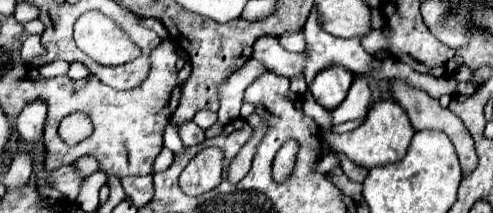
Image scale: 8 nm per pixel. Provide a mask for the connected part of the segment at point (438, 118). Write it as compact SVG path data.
M391 84L391 90L393 90L393 96L395 100L403 106L403 110L407 112L409 120L411 120L411 126L415 130L441 130L449 136L449 140L453 142L455 150L457 150L457 156L461 160L461 168L463 168L463 174L471 174L475 168L477 168L477 152L475 152L475 142L473 138L469 136L469 130L465 128L465 124L447 108L441 108L439 106L439 100L431 98L431 96L425 96L421 90L415 90L415 88L405 88L405 84Z

